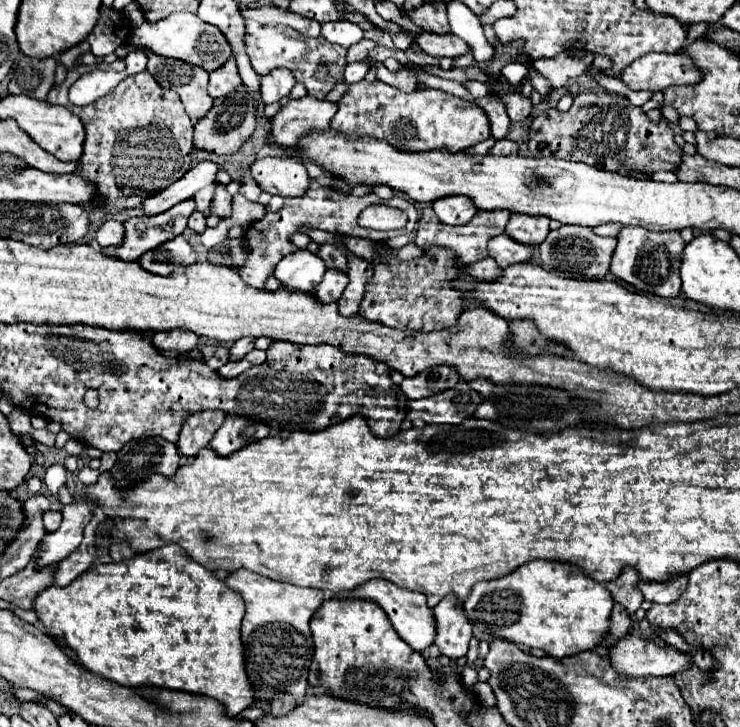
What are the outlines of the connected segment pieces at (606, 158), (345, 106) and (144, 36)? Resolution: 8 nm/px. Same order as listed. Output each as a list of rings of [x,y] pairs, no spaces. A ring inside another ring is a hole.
[[[601,90],[577,94],[571,110],[565,114],[555,108],[539,112],[529,128],[529,152],[535,158],[565,158],[601,170],[615,170],[629,178],[649,180],[657,170],[675,170],[679,166],[683,152],[673,136],[673,128],[665,120],[649,122],[647,114],[625,96]],[[619,122],[627,122],[627,142],[623,148],[619,148]]]
[[[361,80],[349,84],[349,92],[337,102],[337,106],[339,110],[331,120],[331,130],[343,132],[353,140],[361,136],[385,140],[403,152],[461,152],[491,136],[491,124],[481,106],[433,88],[419,88],[413,94],[405,94],[379,80],[371,84]]]
[[[171,14],[171,16],[163,18],[161,22],[143,22],[141,26],[135,26],[131,30],[127,44],[147,48],[153,54],[159,54],[165,58],[177,58],[187,64],[201,66],[207,72],[217,70],[231,56],[231,48],[227,46],[227,38],[223,38],[223,32],[217,26],[203,22],[195,14]]]

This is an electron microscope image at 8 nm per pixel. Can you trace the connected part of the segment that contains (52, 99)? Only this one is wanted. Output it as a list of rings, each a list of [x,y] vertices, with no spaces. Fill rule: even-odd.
[[[117,58],[113,62],[97,62],[95,66],[73,66],[67,70],[67,78],[63,84],[55,84],[47,94],[47,104],[71,106],[71,112],[81,116],[85,126],[85,144],[83,154],[79,158],[79,166],[73,174],[87,178],[95,186],[95,202],[93,208],[99,208],[103,214],[113,214],[127,208],[137,208],[143,204],[143,190],[131,186],[115,184],[117,176],[129,178],[137,170],[155,170],[167,180],[179,180],[191,168],[191,152],[193,152],[193,124],[185,114],[179,96],[173,90],[161,88],[155,78],[143,70],[135,76],[125,76],[125,80],[111,90],[111,94],[99,98],[97,102],[77,108],[69,104],[67,92],[71,84],[91,70],[115,70],[123,72],[125,62]]]

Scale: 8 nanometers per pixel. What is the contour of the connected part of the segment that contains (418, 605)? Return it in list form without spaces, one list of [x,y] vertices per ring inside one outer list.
[[[377,578],[377,580],[369,580],[349,592],[343,592],[343,596],[349,596],[349,598],[363,598],[363,600],[371,600],[375,604],[379,604],[385,614],[389,616],[393,628],[397,630],[397,634],[417,652],[423,652],[427,646],[433,644],[435,640],[435,618],[433,618],[433,612],[427,608],[427,600],[421,592],[411,592],[411,590],[405,590],[405,588],[399,588],[395,586],[393,582],[389,580],[383,580],[383,578]]]

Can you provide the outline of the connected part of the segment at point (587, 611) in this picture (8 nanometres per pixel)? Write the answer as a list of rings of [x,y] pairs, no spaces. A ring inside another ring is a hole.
[[[535,560],[503,578],[477,582],[465,604],[467,616],[479,632],[565,658],[599,644],[609,630],[613,598],[603,584],[591,582],[579,566]]]

